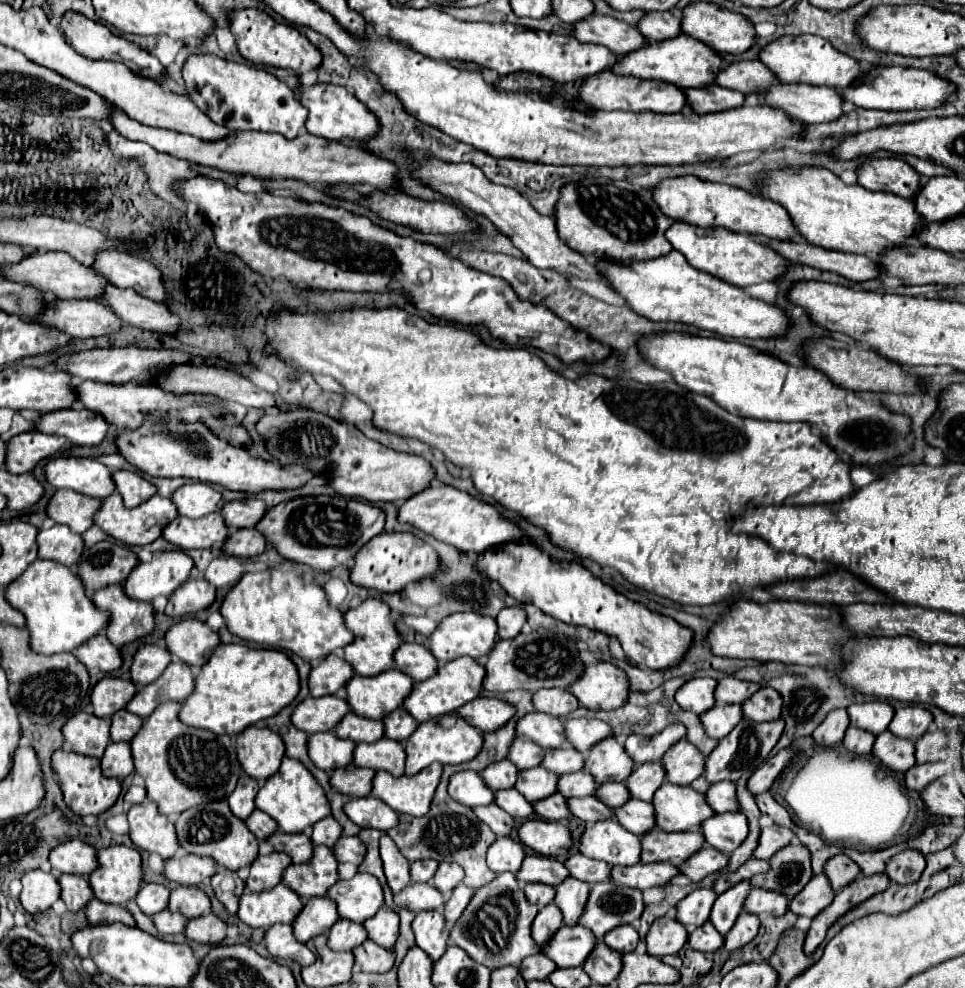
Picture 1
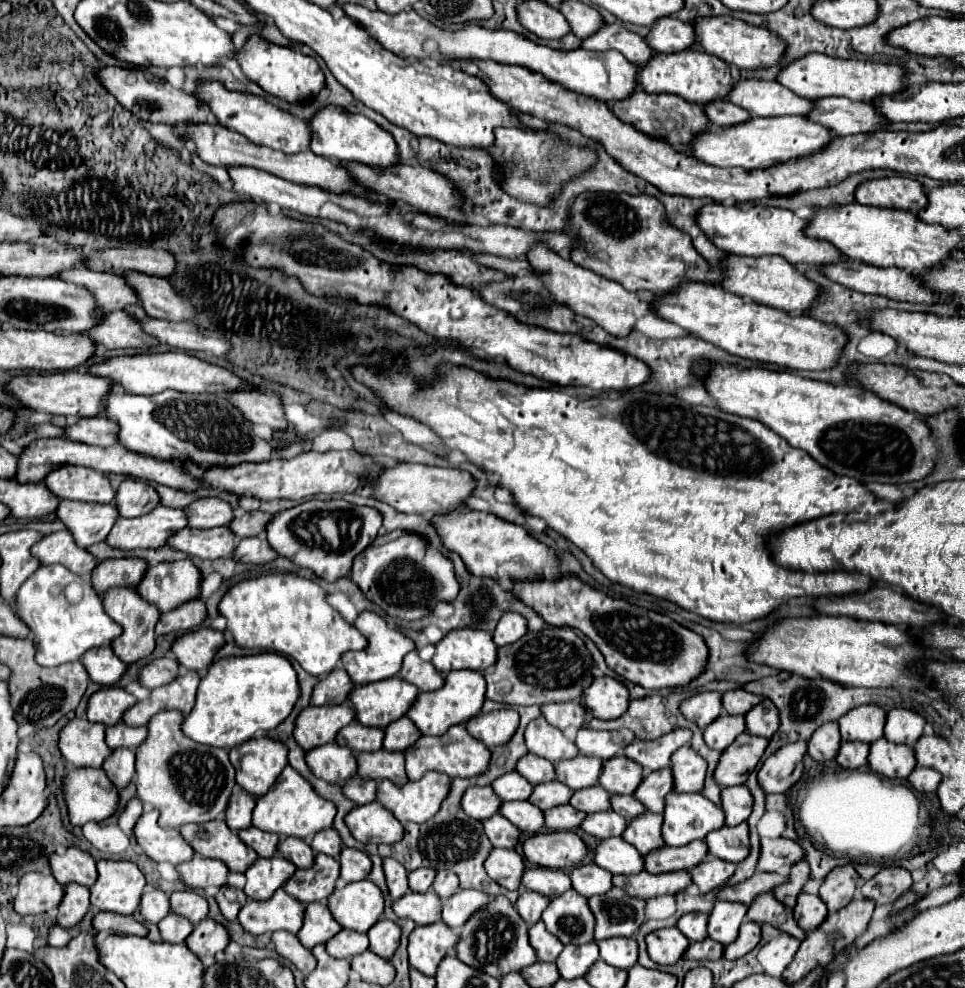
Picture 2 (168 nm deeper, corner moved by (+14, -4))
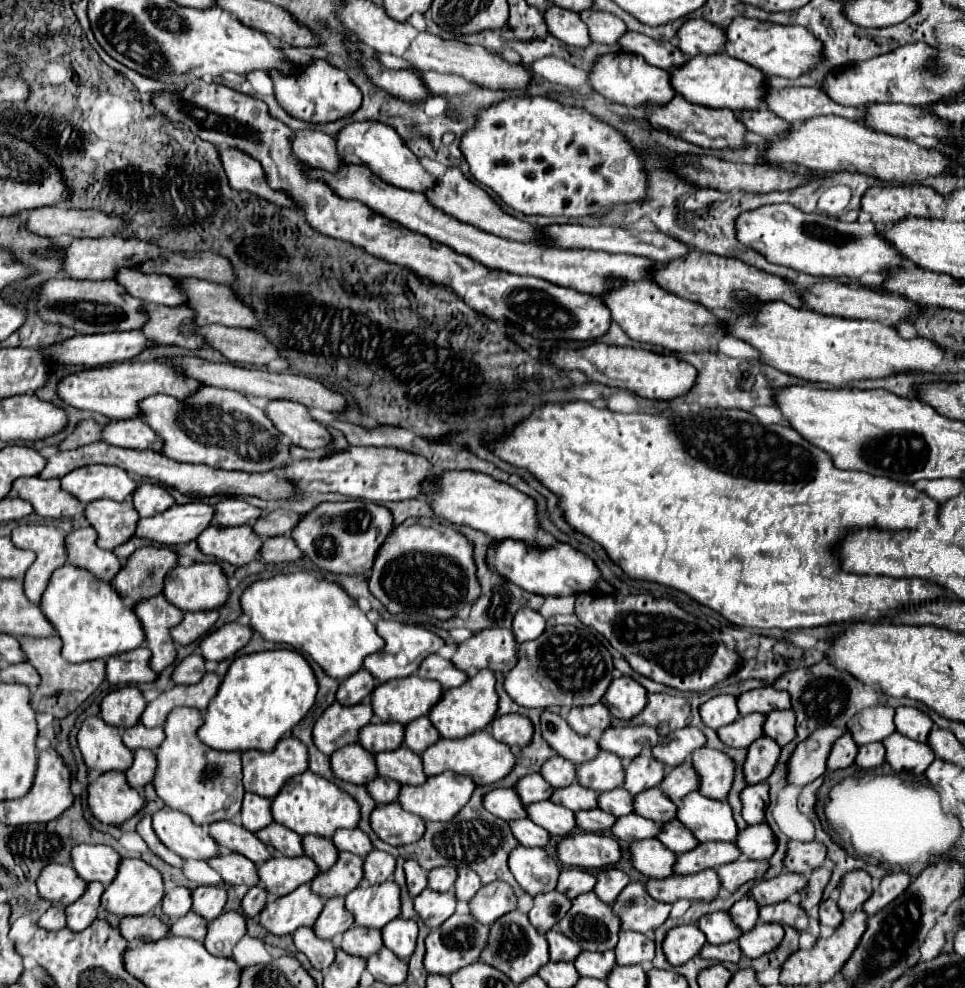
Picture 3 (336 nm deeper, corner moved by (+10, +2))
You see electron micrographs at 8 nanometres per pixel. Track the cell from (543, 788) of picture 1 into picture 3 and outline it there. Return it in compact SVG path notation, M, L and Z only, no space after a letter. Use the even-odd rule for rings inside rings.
M572 783L568 787L560 787L554 789L550 801L562 807L568 807L572 811L580 811L580 809L594 809L596 807L596 797L598 793L592 789L586 789L578 783Z

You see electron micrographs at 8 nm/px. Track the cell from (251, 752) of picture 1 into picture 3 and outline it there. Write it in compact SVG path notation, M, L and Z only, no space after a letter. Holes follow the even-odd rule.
M282 737L272 751L250 749L242 753L242 767L244 767L244 789L272 799L290 777L304 773L308 769L308 751L304 743L300 743L298 739Z

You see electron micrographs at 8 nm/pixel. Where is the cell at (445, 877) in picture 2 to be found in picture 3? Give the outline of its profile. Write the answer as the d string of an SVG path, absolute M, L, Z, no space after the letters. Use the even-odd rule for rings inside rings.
M460 867L458 869L458 875L456 875L456 883L454 883L454 893L456 893L456 899L460 901L468 901L476 891L478 887L482 887L478 875L466 867Z

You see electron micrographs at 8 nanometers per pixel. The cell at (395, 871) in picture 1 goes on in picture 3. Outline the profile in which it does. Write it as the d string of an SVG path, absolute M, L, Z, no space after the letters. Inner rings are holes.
M408 859L404 863L404 875L406 875L408 893L412 897L416 897L422 889L426 889L426 871L414 859Z

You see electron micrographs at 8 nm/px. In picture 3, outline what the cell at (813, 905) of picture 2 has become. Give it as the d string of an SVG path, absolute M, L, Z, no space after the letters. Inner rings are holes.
M826 899L820 903L818 915L820 915L820 925L826 925L832 929L836 929L840 925L840 921L844 919L844 913L838 909L838 905L832 899Z

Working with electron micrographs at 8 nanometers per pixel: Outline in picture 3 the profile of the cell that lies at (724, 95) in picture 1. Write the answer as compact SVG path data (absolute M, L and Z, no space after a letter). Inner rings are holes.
M758 107L754 111L740 111L740 121L744 123L746 129L750 129L754 133L760 133L766 139L772 139L772 137L790 129L790 123L782 121L780 117L776 117L766 107Z

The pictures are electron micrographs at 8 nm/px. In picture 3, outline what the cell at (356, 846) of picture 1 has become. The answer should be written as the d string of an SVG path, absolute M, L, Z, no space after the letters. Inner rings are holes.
M374 849L372 853L368 853L364 857L364 879L370 881L370 883L382 883L382 881L388 881L394 873L394 865L396 865L396 859L384 851L378 851Z

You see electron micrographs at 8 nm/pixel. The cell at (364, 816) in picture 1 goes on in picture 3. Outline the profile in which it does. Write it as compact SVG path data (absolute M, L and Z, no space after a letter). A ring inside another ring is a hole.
M398 803L378 805L370 813L372 831L390 845L408 845L422 837L424 821L408 811L402 811Z

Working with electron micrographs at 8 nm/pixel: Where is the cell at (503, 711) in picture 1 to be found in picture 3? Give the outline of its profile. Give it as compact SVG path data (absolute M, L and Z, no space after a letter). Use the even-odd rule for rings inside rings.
M508 713L508 715L494 717L488 731L496 741L506 743L512 751L518 751L530 743L534 729L528 717L518 713Z

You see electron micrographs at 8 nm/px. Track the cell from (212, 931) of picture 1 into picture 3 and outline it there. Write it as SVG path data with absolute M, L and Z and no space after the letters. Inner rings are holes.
M236 911L218 915L208 923L208 933L204 937L204 947L212 955L230 957L234 945L246 935L246 919Z

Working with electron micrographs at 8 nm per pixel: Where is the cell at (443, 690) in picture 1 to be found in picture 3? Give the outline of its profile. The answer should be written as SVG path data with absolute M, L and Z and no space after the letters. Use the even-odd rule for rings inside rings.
M480 669L472 677L468 677L466 683L454 689L446 689L438 701L438 705L432 705L428 719L430 723L440 731L442 737L456 739L456 737L466 737L478 729L484 729L490 725L492 717L496 717L496 677L490 669Z

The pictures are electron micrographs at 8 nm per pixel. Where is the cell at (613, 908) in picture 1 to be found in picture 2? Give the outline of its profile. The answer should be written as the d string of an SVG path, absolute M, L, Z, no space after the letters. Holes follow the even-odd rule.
M614 887L604 895L590 897L590 909L596 917L594 937L632 937L646 921L646 901L626 895L626 891Z

